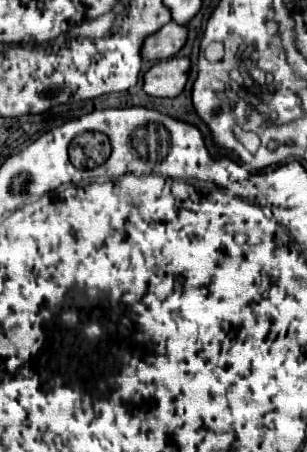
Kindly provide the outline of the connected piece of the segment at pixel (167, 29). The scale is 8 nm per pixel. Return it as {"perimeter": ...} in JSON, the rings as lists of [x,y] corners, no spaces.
{"perimeter":[[[176,21],[166,23],[160,31],[152,33],[144,41],[144,59],[146,61],[156,61],[156,59],[166,59],[176,55],[188,37],[186,25],[178,25]]]}

